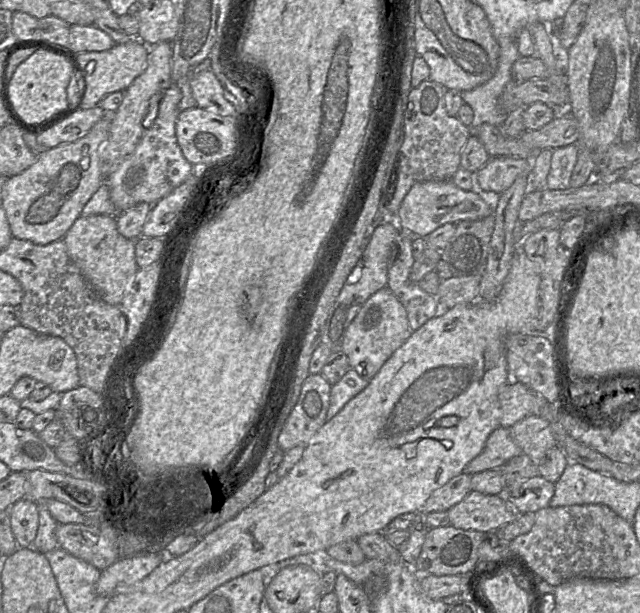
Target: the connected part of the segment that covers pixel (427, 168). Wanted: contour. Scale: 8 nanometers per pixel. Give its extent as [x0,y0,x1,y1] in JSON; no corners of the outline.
[386,80,471,215]

